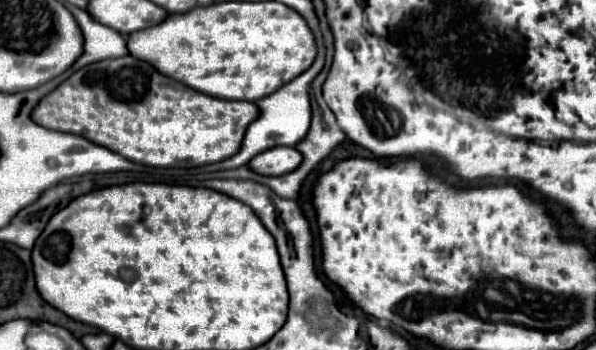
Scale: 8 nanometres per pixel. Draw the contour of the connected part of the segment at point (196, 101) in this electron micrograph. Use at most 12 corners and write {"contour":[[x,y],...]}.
{"contour":[[128,54],[74,72],[32,120],[136,164],[234,156],[260,110]]}

